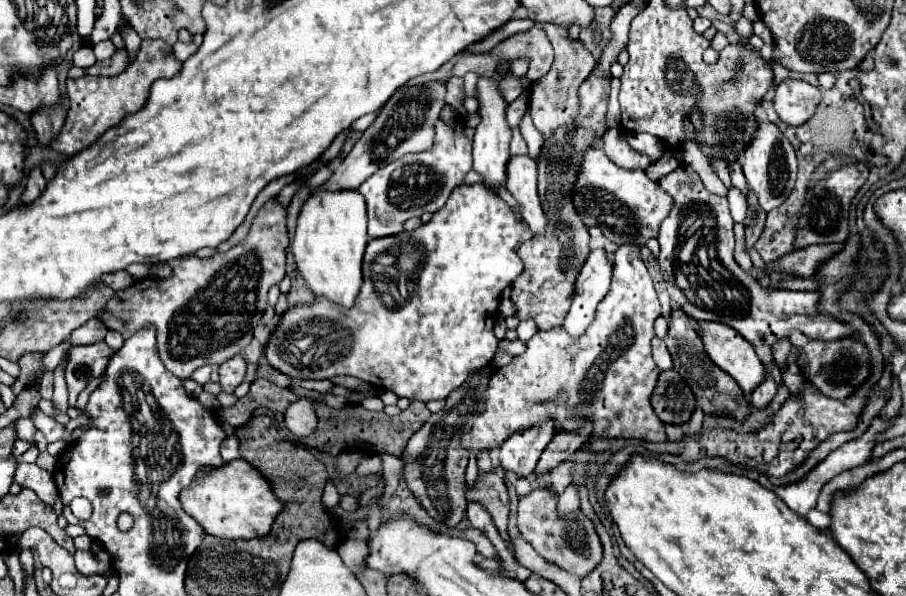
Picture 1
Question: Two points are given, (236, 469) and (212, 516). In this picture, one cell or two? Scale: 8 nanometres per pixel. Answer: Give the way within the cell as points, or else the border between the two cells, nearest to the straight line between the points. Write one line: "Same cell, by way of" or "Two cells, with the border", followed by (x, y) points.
Same cell, by way of (225, 495)

